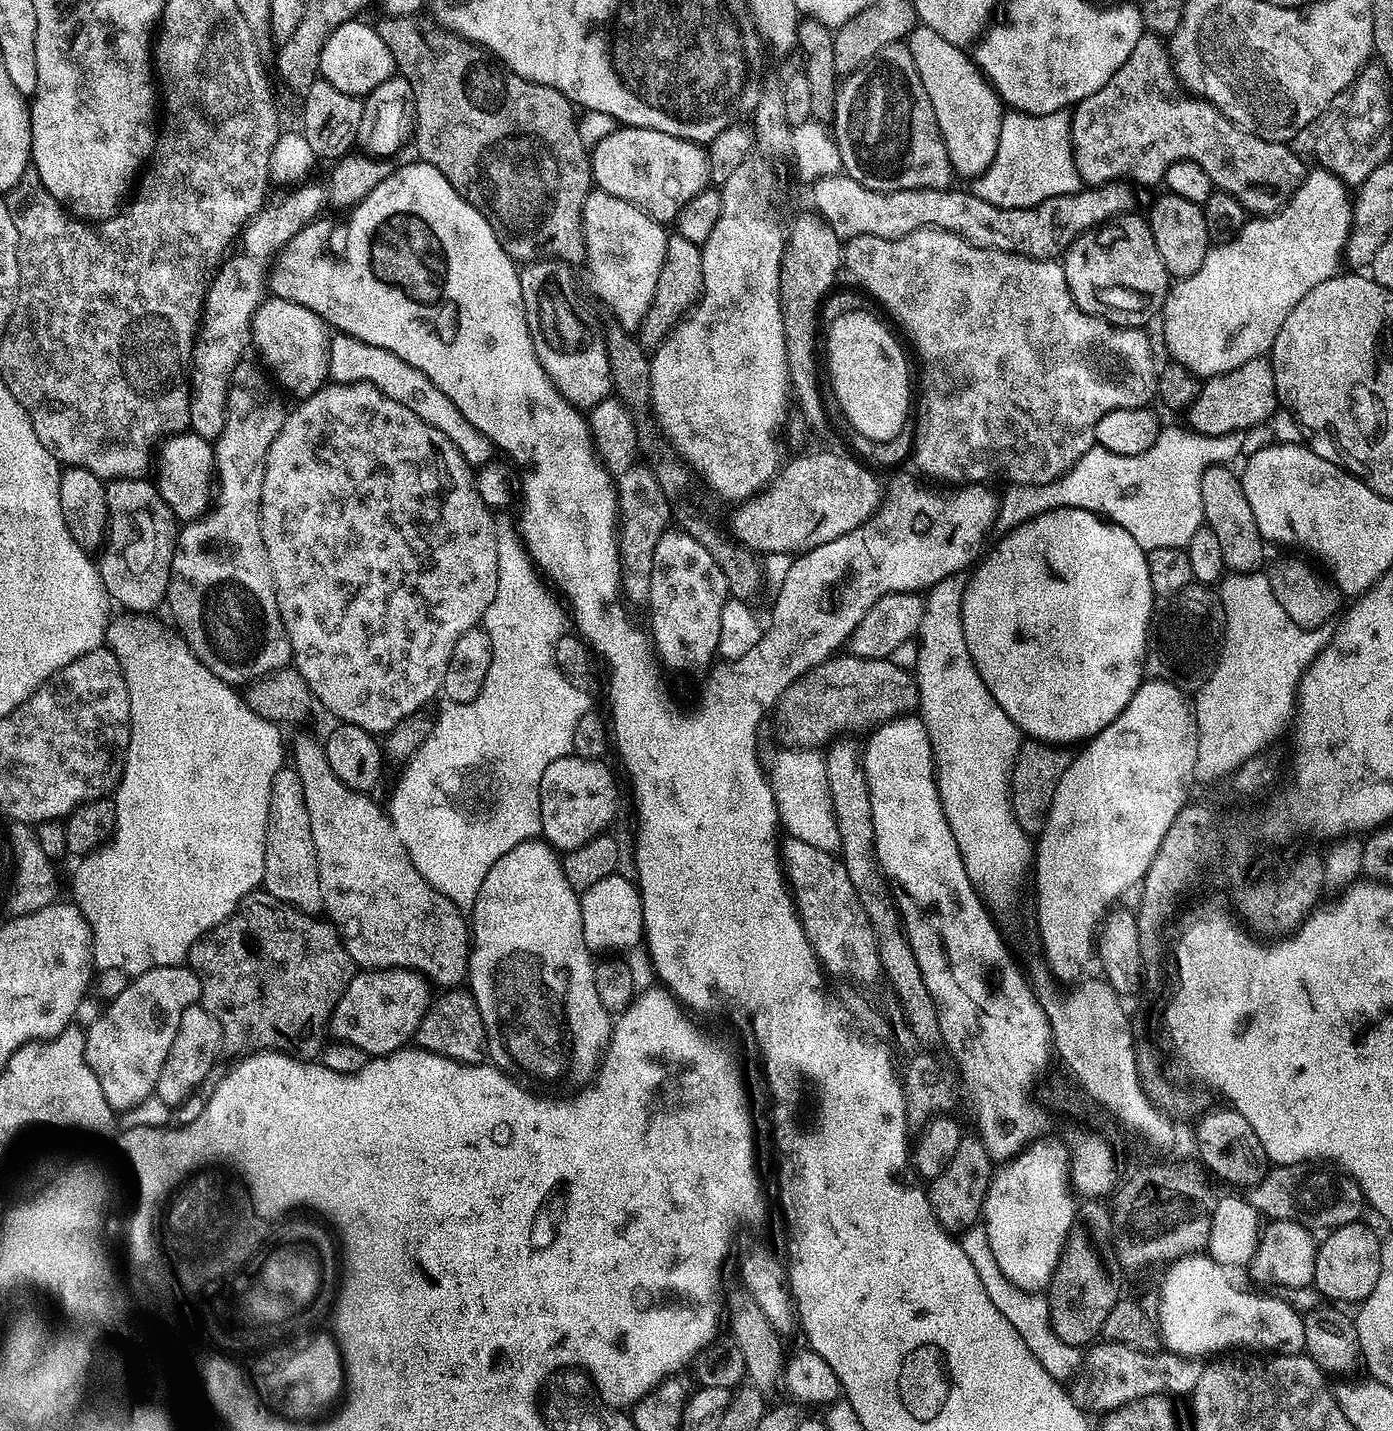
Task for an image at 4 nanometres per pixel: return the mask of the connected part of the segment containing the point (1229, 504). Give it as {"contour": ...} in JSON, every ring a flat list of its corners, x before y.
{"contour":[[1212,464,1202,474,1204,523,1207,531,1218,538,1224,567,1229,573,1254,572,1264,560,1266,541,1258,530,1258,522,1254,522,1254,510,1250,510,1250,502,1246,502,1239,475,1235,471,1232,473,1230,469,1228,464]]}

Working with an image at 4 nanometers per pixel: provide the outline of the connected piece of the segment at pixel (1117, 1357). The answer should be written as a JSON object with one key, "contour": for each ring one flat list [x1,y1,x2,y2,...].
{"contour":[[1100,1342,1089,1349,1086,1356,1086,1372,1088,1368,1089,1404,1101,1412,1116,1411,1146,1399,1161,1397,1160,1394,1176,1394,1188,1396,1198,1384,1202,1366,1199,1361,1176,1356,1167,1350,1160,1354,1140,1352,1141,1349,1126,1347,1125,1344]]}

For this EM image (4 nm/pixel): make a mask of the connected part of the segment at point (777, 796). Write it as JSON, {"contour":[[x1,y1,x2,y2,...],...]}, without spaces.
{"contour":[[816,750,791,751,778,753,772,768,770,764,770,783,783,831,791,839,810,842,810,846,818,846,818,850,835,853,840,842,827,788,824,756]]}

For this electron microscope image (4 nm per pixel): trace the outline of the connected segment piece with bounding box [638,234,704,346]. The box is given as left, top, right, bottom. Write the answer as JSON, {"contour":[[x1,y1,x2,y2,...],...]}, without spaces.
{"contour":[[672,234,666,242,666,258,658,274,658,286,654,290,654,302,646,310,638,329,638,339,645,346,655,346,667,338,669,332,680,323,682,317,696,303,702,286,701,245,689,242,688,239]]}

